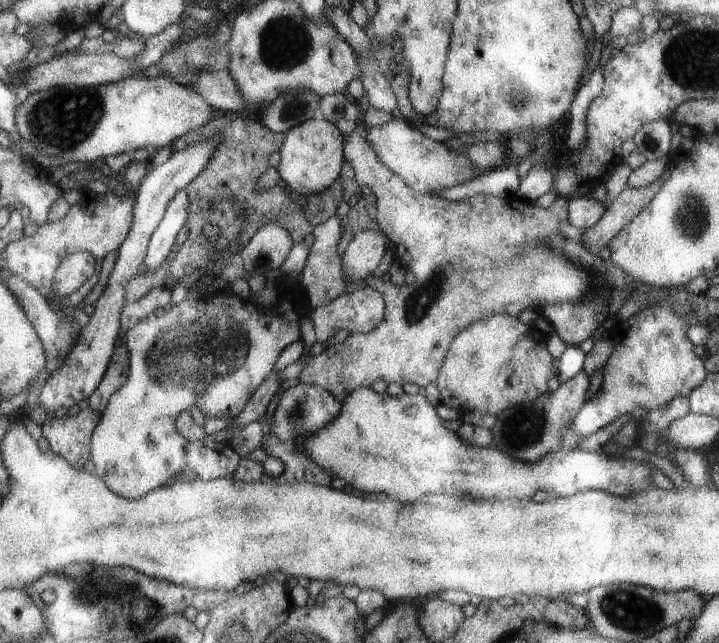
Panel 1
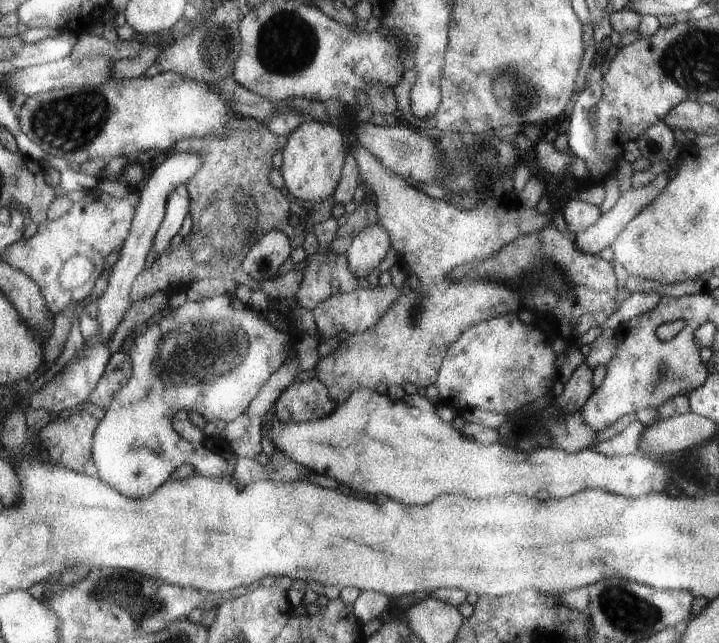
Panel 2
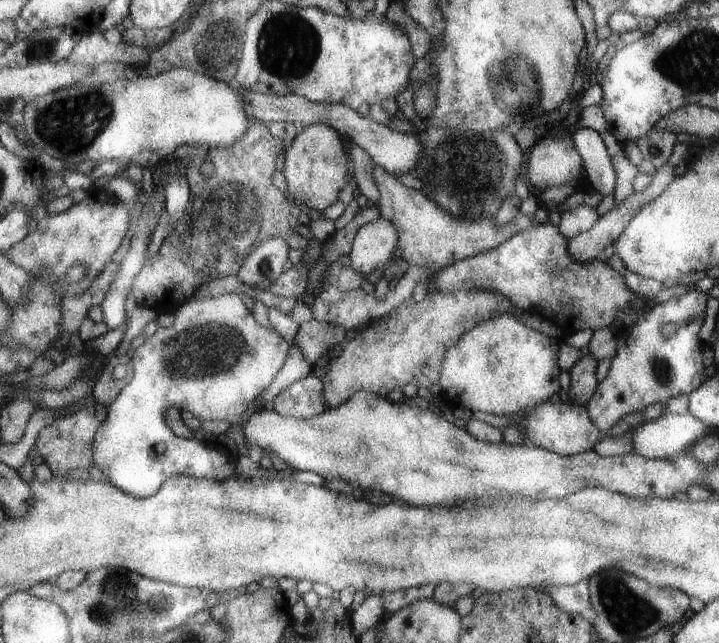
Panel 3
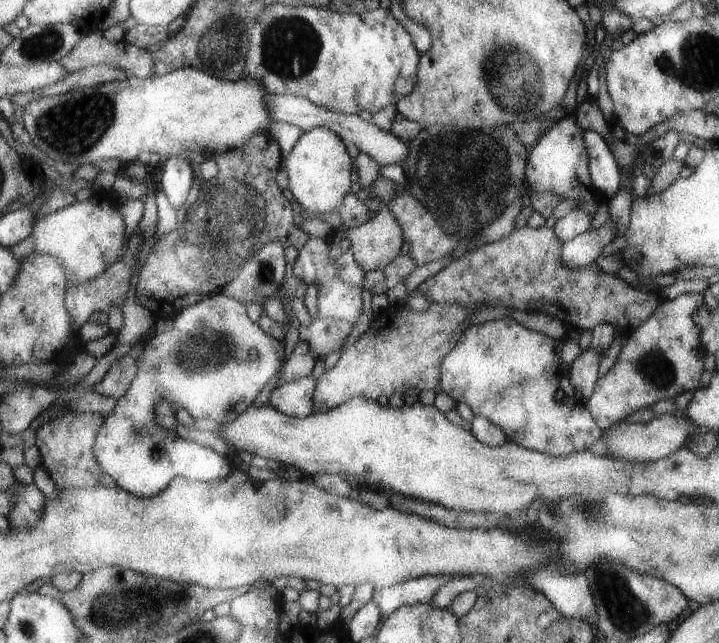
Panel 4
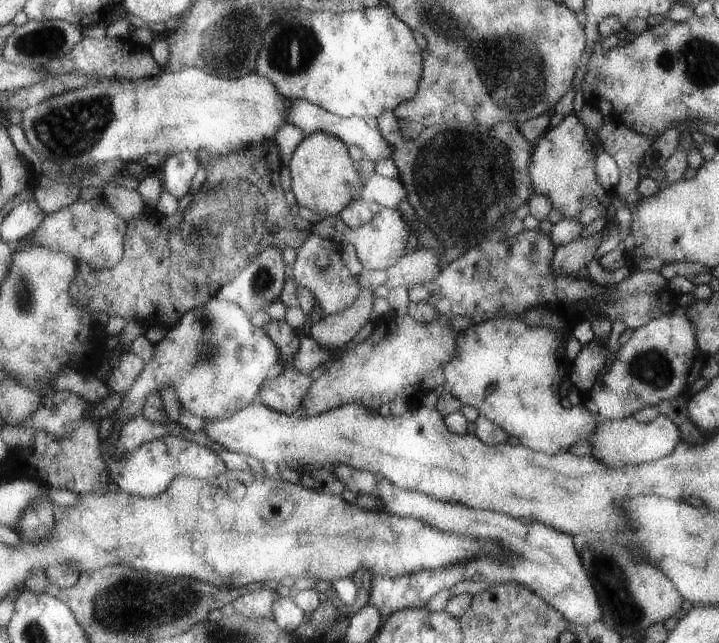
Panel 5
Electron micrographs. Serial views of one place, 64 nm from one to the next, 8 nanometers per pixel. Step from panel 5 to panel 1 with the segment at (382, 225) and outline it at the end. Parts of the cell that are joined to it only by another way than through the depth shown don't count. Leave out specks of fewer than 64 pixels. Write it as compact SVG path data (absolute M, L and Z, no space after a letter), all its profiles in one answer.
M364 230L356 234L343 252L343 274L351 280L365 280L379 264L385 250L385 238L379 230Z

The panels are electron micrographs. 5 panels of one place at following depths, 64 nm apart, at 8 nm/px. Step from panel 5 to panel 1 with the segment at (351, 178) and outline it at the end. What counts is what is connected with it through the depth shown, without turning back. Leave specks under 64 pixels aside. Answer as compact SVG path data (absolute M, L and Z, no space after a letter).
M321 117L306 120L293 130L289 130L279 150L280 165L277 169L283 181L282 184L306 197L329 190L339 180L346 161L344 144L345 136L341 130L333 122Z

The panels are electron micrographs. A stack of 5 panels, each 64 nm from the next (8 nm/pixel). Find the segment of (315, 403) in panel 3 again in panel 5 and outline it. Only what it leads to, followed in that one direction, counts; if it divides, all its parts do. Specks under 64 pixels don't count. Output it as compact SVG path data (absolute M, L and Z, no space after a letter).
M288 366L281 374L272 375L263 384L258 399L273 410L297 415L297 412L305 410L305 398L313 381L310 375L295 372Z

